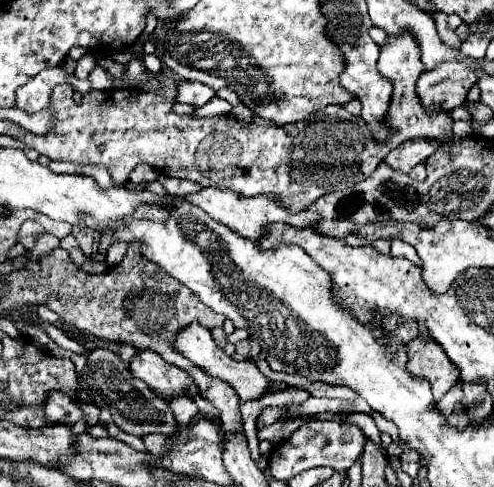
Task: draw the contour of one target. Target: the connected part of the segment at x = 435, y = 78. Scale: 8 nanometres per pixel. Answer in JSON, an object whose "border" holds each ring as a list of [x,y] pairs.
{"border":[[[445,63],[435,71],[425,71],[415,89],[425,109],[451,111],[463,105],[467,91],[475,81],[477,77],[469,67],[461,63]]]}

